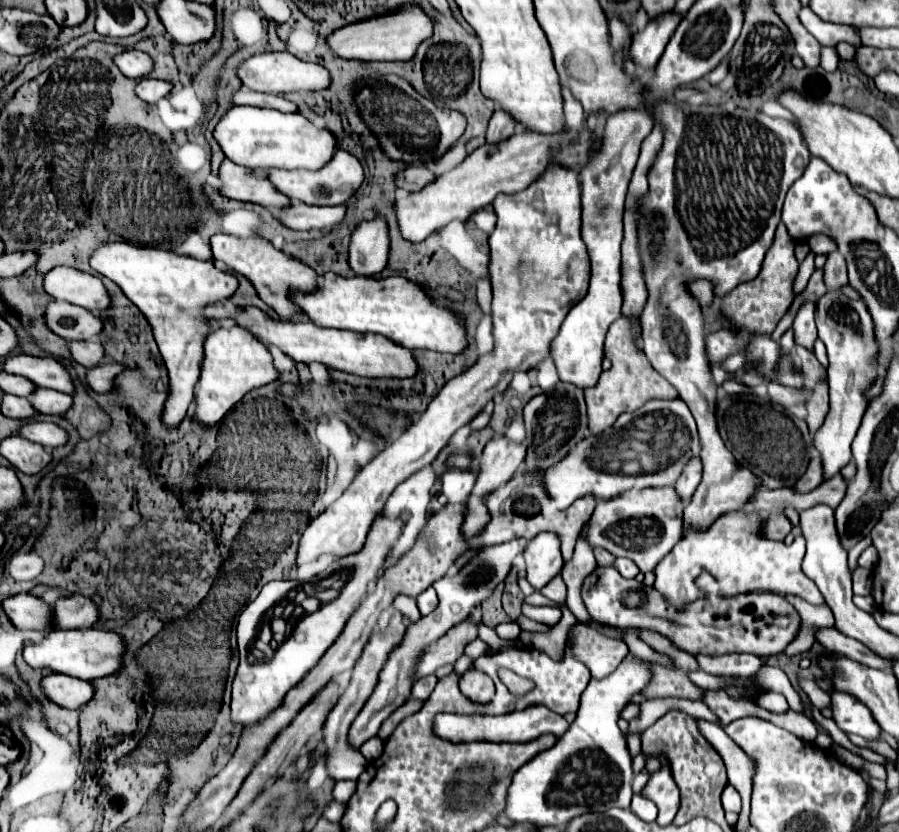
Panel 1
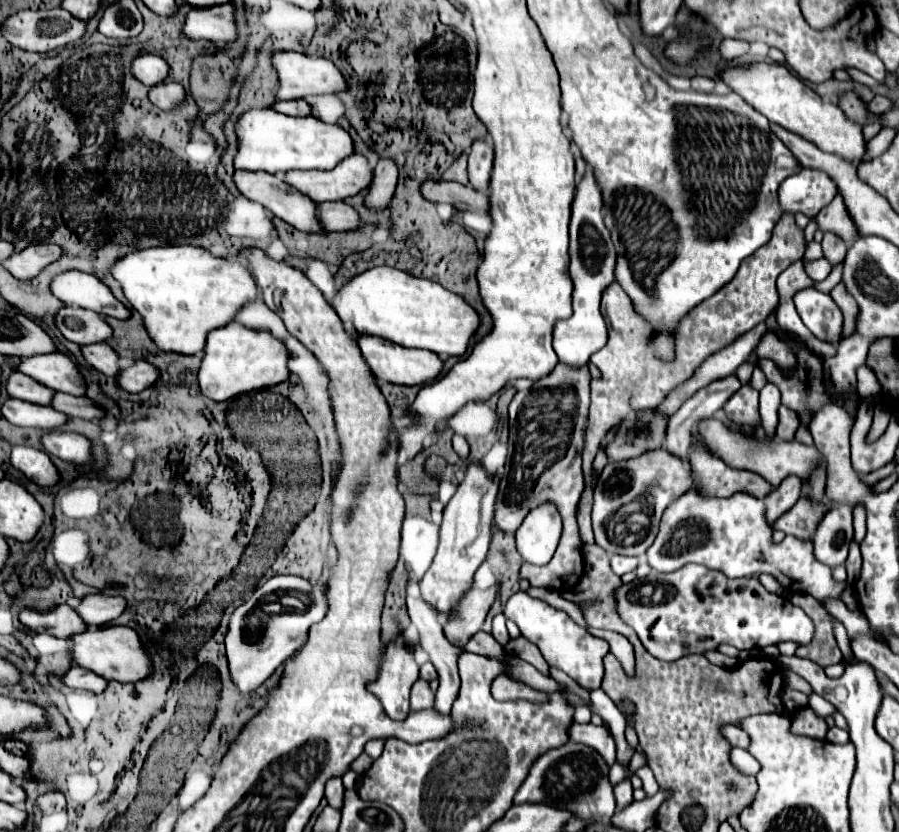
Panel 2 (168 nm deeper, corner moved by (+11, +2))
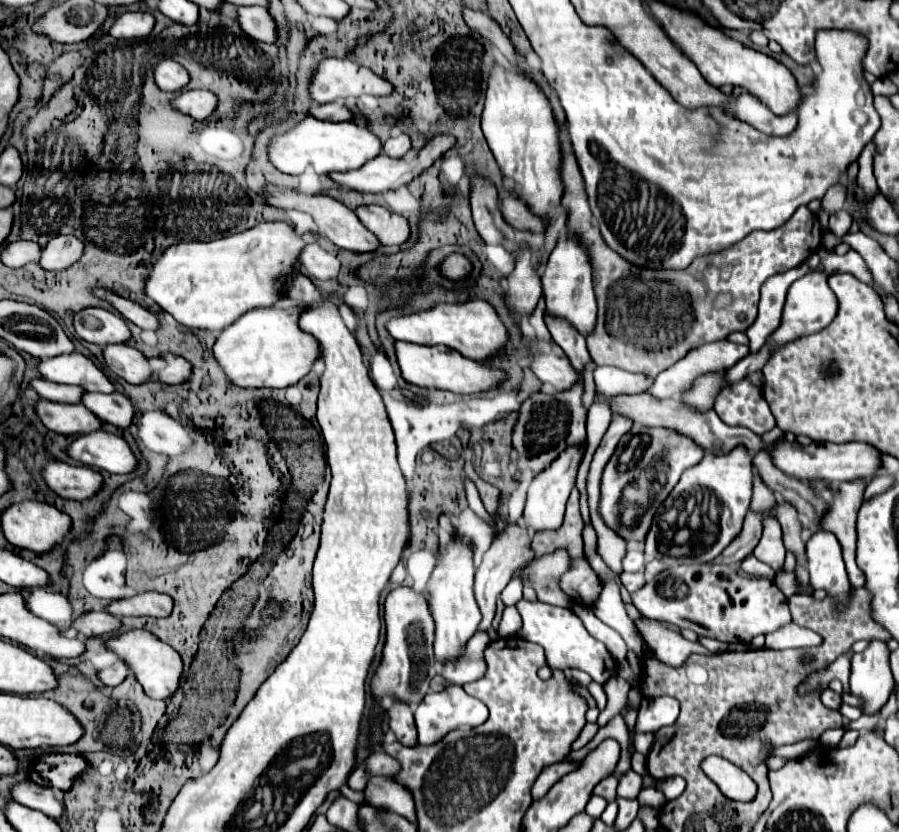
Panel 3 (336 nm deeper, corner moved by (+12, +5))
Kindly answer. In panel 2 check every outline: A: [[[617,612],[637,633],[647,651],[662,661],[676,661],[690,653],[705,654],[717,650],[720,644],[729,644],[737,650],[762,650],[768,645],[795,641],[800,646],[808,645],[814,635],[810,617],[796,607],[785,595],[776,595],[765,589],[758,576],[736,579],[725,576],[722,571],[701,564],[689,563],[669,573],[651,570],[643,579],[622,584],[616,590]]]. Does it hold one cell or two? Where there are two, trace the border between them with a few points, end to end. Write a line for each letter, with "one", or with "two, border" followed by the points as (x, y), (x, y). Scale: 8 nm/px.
A: one

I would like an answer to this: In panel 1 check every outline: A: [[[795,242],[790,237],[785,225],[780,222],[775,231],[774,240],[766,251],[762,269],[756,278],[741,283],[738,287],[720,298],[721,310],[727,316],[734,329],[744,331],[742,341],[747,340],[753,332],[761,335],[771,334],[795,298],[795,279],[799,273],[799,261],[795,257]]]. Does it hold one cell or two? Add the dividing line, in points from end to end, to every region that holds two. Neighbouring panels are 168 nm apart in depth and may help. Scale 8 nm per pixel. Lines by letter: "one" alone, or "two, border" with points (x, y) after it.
A: one

